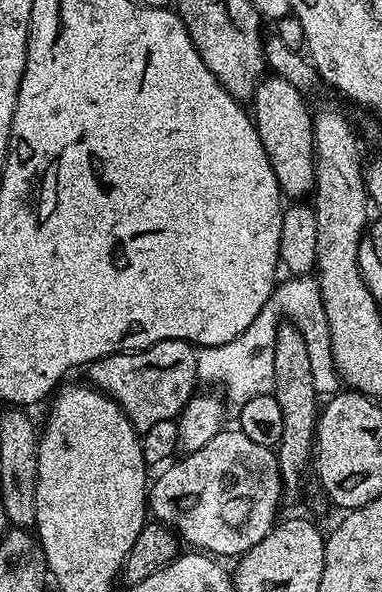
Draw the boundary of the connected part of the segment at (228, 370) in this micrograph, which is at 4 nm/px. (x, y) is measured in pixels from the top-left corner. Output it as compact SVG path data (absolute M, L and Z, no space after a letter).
M289 277L278 282L273 288L273 298L269 305L264 307L235 337L235 341L227 341L227 345L215 345L214 347L203 347L197 353L197 377L202 384L214 383L217 387L225 390L223 399L233 409L239 409L251 397L256 395L267 395L273 390L273 378L275 377L275 337L279 326L281 314L282 320L288 321L301 331L305 338L305 344L309 347L311 357L311 369L313 376L319 380L319 391L322 396L332 397L339 390L339 376L333 364L331 353L331 341L329 340L329 322L323 309L321 291L317 287L316 278L313 277Z

